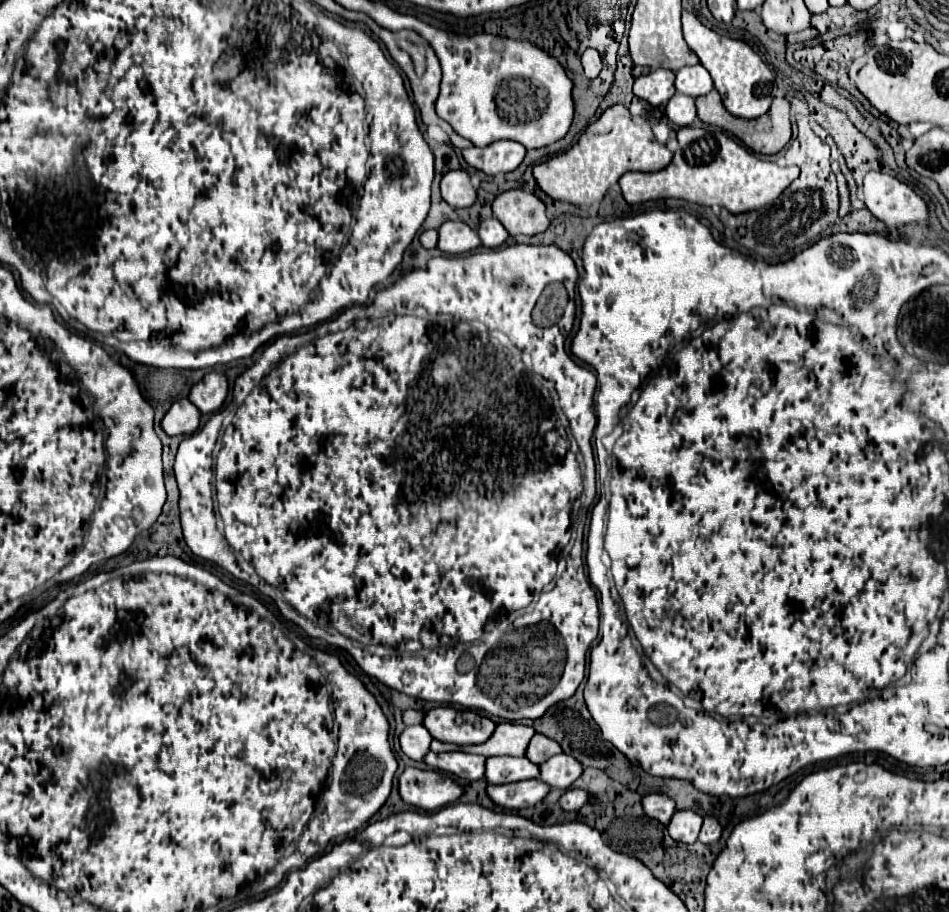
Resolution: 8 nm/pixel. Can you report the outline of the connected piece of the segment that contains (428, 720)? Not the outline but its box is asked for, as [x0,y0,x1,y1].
[422,708,496,746]

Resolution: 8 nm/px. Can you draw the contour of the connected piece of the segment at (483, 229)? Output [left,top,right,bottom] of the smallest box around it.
[478,218,508,248]

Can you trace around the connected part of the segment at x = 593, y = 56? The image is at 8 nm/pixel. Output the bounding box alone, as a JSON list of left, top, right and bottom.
[582,48,602,78]

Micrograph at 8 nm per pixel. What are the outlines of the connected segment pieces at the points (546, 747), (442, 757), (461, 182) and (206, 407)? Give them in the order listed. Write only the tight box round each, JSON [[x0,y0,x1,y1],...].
[[526,734,562,764],[422,752,484,780],[440,170,476,208],[190,372,228,414]]

